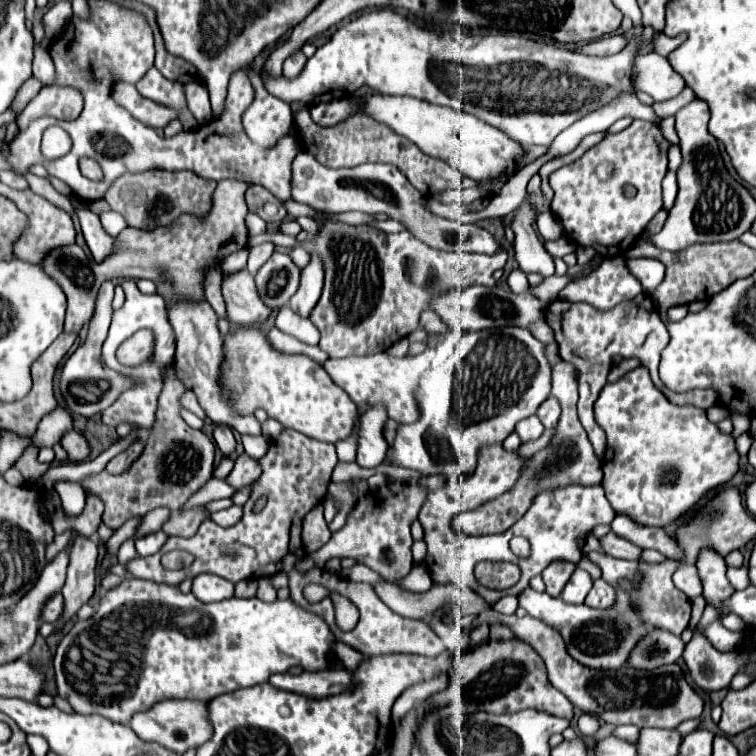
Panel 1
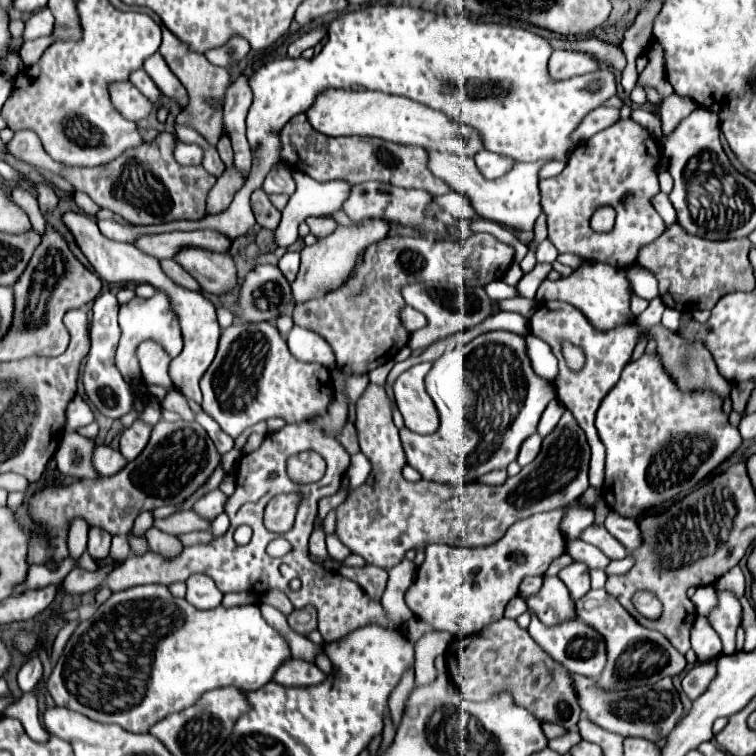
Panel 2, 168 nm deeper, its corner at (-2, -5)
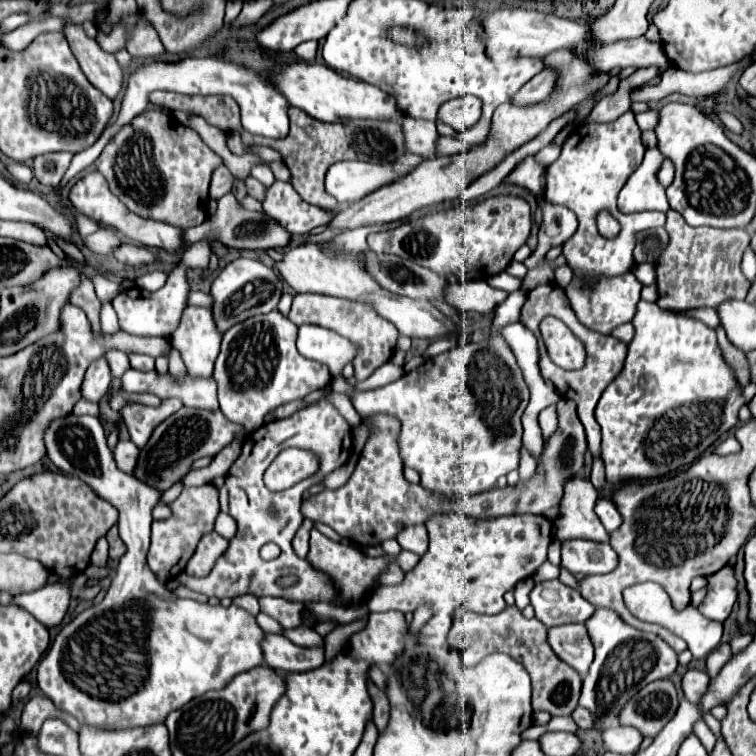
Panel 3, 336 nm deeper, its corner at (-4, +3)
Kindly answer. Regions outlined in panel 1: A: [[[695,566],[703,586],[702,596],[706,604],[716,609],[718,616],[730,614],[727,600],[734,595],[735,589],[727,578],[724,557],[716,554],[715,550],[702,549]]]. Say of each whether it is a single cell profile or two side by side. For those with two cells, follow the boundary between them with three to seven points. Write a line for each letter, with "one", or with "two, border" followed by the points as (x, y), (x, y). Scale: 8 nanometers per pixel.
A: one

